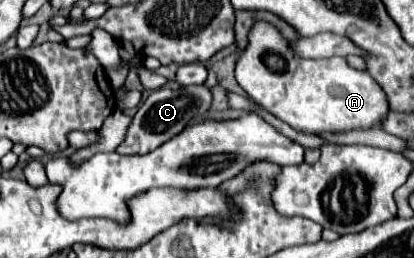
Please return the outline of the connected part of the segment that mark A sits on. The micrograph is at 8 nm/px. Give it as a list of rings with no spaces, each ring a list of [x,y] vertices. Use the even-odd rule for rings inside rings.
[[[266,22],[254,24],[248,40],[248,48],[236,62],[236,82],[262,110],[274,114],[294,130],[320,136],[324,132],[368,130],[386,122],[390,112],[388,98],[368,72],[350,68],[344,58],[302,60],[286,48],[288,42]]]

